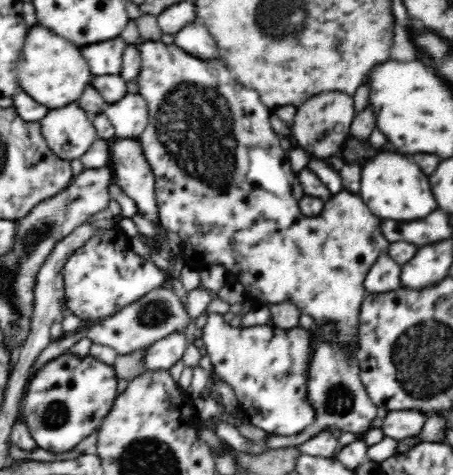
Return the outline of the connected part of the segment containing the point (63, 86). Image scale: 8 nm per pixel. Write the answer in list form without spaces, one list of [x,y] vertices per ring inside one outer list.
[[[39,23],[28,29],[18,59],[17,75],[25,93],[49,109],[65,107],[77,101],[85,85],[93,81],[93,75],[81,51],[69,41],[65,41],[63,37],[57,37],[55,33],[51,33],[49,28],[41,27]]]

